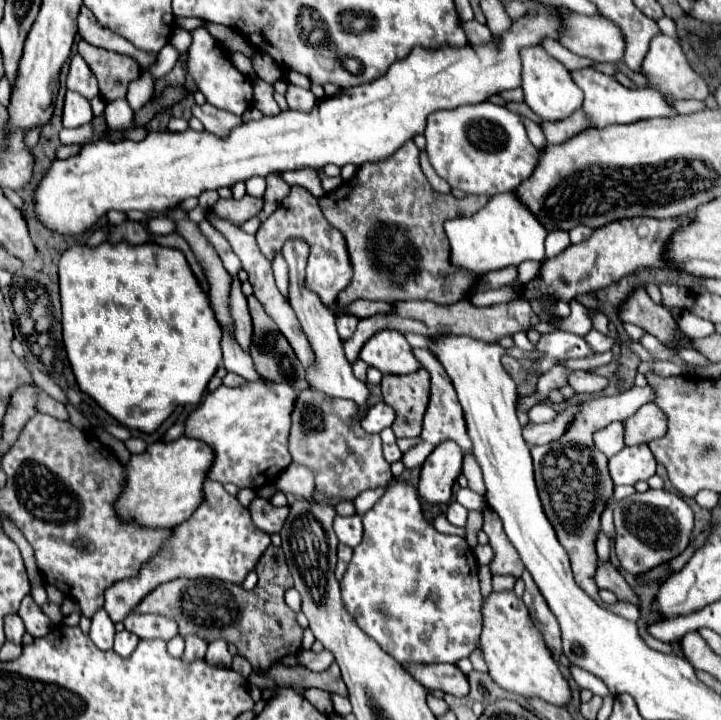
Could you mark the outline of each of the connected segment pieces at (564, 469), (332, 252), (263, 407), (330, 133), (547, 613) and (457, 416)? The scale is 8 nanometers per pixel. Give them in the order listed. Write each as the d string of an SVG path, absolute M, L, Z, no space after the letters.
M632 387L624 393L618 393L614 397L596 397L590 401L580 403L582 411L578 411L578 419L570 423L570 427L564 431L562 439L556 439L554 443L532 447L532 463L534 463L534 477L538 485L538 495L542 501L542 507L546 511L548 521L552 523L558 541L566 549L570 557L570 567L574 573L576 583L600 605L610 609L614 615L620 615L624 619L630 619L638 623L638 633L642 633L642 639L648 647L660 651L660 653L672 653L674 645L654 639L648 633L648 625L642 621L638 607L632 603L616 603L606 605L600 595L598 587L594 583L594 571L598 567L598 555L596 555L596 539L600 533L600 515L608 507L608 503L614 499L614 483L608 473L608 457L596 449L594 445L594 433L610 425L612 421L626 421L630 415L634 415L644 403L650 403L654 397L650 387Z
M292 187L290 193L278 205L278 209L268 217L268 221L260 225L260 229L256 233L256 243L258 243L260 251L266 255L266 259L272 263L276 253L282 249L282 245L294 237L304 239L310 247L306 265L306 281L304 281L306 287L310 291L314 291L324 305L332 305L336 301L338 293L344 287L348 287L350 279L352 279L352 267L350 267L350 257L346 251L346 239L338 229L334 229L326 221L326 217L322 215L322 211L318 207L316 197L302 187Z
M266 379L246 381L242 387L220 385L214 393L208 393L204 403L192 411L186 421L186 435L208 443L216 451L208 477L218 483L234 483L248 489L274 483L292 463L288 453L288 431L294 403L294 387Z
M540 7L534 13L522 15L522 19L512 21L510 31L502 33L502 39L490 39L480 45L464 47L414 47L404 61L394 63L386 75L360 85L342 89L334 97L320 99L312 111L280 111L278 115L264 115L258 121L246 121L240 127L234 127L226 137L212 135L208 131L186 129L182 133L172 131L154 131L148 133L144 141L96 141L84 145L76 157L66 161L56 159L50 171L42 177L36 189L36 215L38 219L58 233L78 235L92 227L104 213L110 209L116 211L164 211L182 203L188 197L200 197L208 189L232 187L238 181L248 181L250 177L266 177L270 173L284 173L294 169L324 169L328 163L344 167L348 163L360 167L362 163L376 163L388 159L402 143L422 135L426 129L426 119L438 109L454 109L462 105L476 105L488 101L492 95L520 87L520 49L542 45L544 39L558 41L562 29L562 17L568 13L566 7Z
M528 571L522 573L522 581L524 581L524 585L526 585L522 601L526 601L526 605L528 605L530 619L532 619L532 623L538 627L538 631L542 633L544 641L554 649L554 659L558 661L560 655L562 655L558 621L556 621L556 617L552 615L552 611L548 609L544 597L542 597L542 593L540 593L540 589L536 587L536 583L532 581L532 577L530 577Z
M414 349L414 355L416 355L416 359L424 365L424 369L430 373L430 377L432 377L432 389L430 389L430 405L428 405L428 411L426 411L426 417L424 417L424 425L422 425L422 435L420 435L422 441L420 441L418 445L410 447L410 449L402 455L402 463L404 463L406 469L420 467L420 465L426 461L426 457L432 453L432 449L434 449L438 443L446 441L446 439L456 441L456 443L462 447L464 453L470 451L470 437L466 435L466 421L464 421L464 415L462 415L462 407L460 407L460 403L458 403L454 385L450 383L450 377L446 375L442 363L440 363L434 355L430 355L428 351L424 351L424 349Z

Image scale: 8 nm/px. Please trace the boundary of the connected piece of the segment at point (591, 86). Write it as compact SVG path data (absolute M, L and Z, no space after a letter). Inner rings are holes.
M590 67L572 71L574 83L584 91L584 105L582 109L594 123L594 127L608 127L608 125L628 125L636 123L642 119L652 119L652 117L674 117L676 109L664 99L662 93L654 89L628 89L620 85L614 77L608 77L604 73L598 73Z

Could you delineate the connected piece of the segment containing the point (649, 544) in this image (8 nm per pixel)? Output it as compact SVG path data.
M648 489L646 493L634 493L628 499L614 503L614 525L616 525L616 543L614 551L620 565L634 573L644 575L650 569L678 557L690 543L694 529L692 509L674 493Z

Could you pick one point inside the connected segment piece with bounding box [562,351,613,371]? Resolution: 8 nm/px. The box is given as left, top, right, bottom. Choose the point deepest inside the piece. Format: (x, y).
(597, 360)

